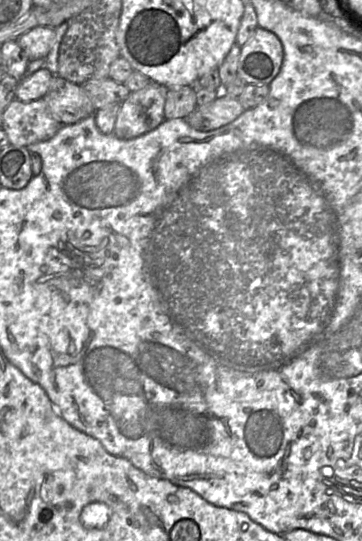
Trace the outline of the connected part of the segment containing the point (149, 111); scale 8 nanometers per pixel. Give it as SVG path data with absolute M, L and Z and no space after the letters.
M150 82L141 90L130 92L121 103L112 134L122 140L144 135L164 120L167 88Z

